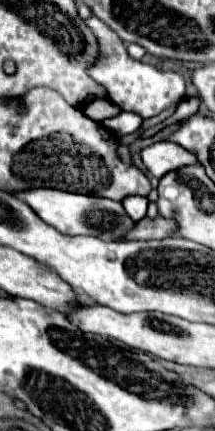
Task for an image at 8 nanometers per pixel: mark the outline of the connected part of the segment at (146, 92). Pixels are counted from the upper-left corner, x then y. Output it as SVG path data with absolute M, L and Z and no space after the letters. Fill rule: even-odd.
M96 16L88 18L86 24L92 28L94 34L98 34L98 42L102 44L102 56L90 68L90 76L106 88L108 98L114 104L118 104L122 110L136 112L144 118L150 118L150 116L156 116L164 110L178 106L184 100L184 78L180 74L160 72L152 64L132 60L126 52L126 46L122 44L122 40L118 40L118 36Z

